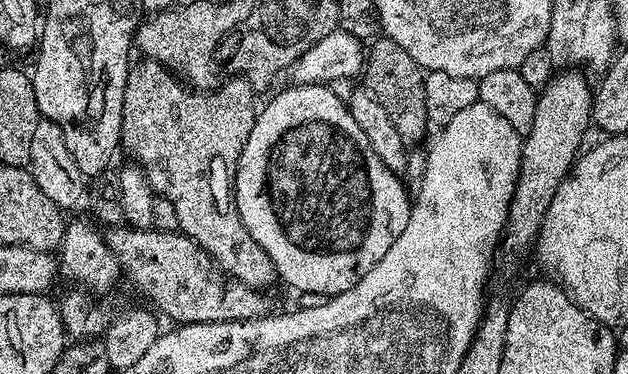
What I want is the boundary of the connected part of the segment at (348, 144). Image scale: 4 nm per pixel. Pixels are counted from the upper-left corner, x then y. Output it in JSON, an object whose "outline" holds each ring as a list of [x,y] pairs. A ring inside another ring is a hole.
{"outline":[[[294,84],[289,87],[276,93],[263,108],[261,105],[260,111],[255,115],[252,134],[248,134],[248,142],[238,159],[238,172],[234,175],[234,201],[248,234],[252,234],[252,238],[256,238],[260,246],[264,246],[268,258],[272,258],[274,271],[280,280],[291,284],[298,292],[311,292],[314,298],[339,296],[342,292],[352,290],[356,282],[364,278],[364,274],[368,274],[368,270],[372,270],[372,266],[376,266],[376,262],[380,262],[384,254],[388,254],[388,246],[392,246],[392,242],[400,238],[400,230],[408,226],[412,196],[411,193],[410,196],[406,193],[407,185],[403,177],[388,170],[388,166],[380,162],[376,150],[372,150],[372,145],[368,143],[364,130],[356,126],[356,118],[352,118],[347,101],[343,97],[341,100],[333,92],[333,87],[324,84]]]}

